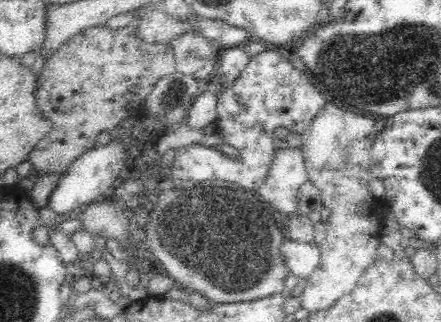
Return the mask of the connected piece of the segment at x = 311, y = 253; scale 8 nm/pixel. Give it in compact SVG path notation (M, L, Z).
M285 239L279 251L289 272L295 273L299 281L307 279L319 264L320 252L315 242L300 243Z

